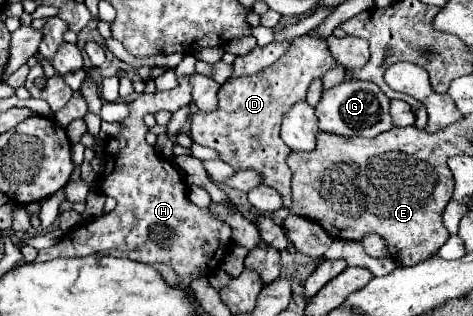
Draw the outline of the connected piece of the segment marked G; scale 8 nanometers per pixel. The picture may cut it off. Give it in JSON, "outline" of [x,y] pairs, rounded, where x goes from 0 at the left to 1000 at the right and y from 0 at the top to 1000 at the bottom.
{"outline":[[[725,259],[696,291],[683,297],[679,323],[666,342],[666,361],[674,373],[674,411],[712,424],[712,430],[772,430],[789,437],[805,418],[818,418],[831,405],[831,373],[822,367],[822,310],[801,285],[789,259]]]}

